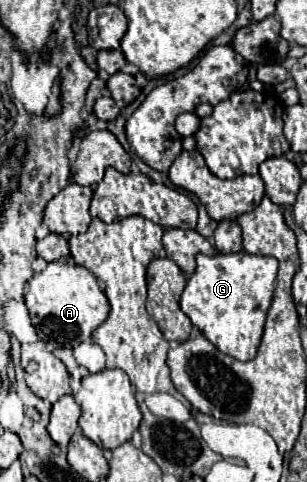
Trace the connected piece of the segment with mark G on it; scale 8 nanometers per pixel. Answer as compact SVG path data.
M240 251L230 255L216 253L214 257L198 255L196 263L198 267L188 277L184 293L180 295L182 311L218 351L238 361L254 359L264 333L266 313L272 303L278 261L274 257Z

